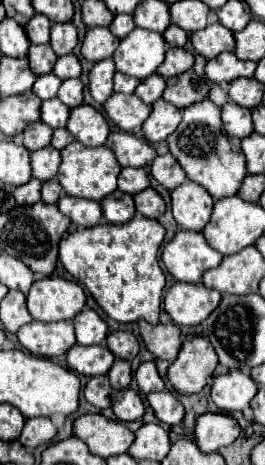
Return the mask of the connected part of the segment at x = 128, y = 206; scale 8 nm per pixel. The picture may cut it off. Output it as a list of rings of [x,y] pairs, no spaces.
[[[115,190],[109,196],[105,196],[105,200],[101,200],[101,206],[103,206],[103,216],[111,224],[123,224],[131,220],[135,214],[133,196],[121,190]]]

